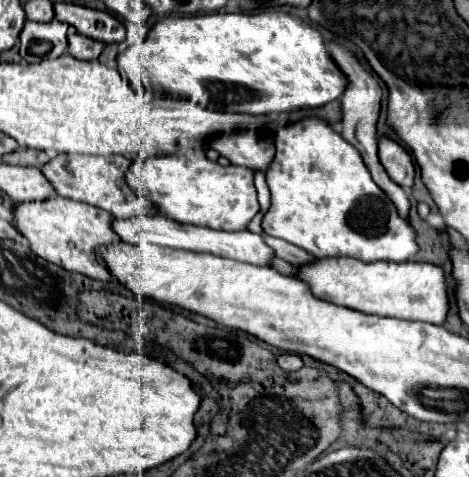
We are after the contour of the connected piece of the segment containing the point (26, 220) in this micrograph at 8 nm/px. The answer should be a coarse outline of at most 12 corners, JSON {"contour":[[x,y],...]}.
{"contour":[[61,196],[17,206],[37,256],[115,282],[97,248],[121,242],[105,210]]}

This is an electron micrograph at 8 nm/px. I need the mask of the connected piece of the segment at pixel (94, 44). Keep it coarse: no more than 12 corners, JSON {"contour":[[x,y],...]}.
{"contour":[[69,28],[69,54],[77,60],[97,60],[103,42]]}

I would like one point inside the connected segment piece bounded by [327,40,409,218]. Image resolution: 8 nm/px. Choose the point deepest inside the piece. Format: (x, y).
(361, 101)

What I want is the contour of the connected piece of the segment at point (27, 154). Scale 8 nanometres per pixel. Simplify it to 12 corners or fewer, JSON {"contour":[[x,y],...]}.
{"contour":[[31,148],[3,156],[5,164],[35,166]]}

